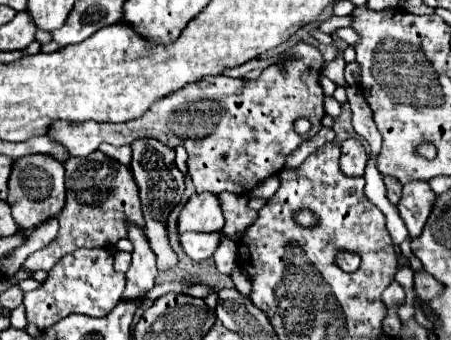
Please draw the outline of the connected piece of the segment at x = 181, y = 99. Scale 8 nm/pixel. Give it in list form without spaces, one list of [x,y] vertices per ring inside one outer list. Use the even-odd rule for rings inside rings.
[[[298,43],[288,53],[296,55],[294,63],[272,65],[256,81],[240,83],[224,75],[206,77],[166,99],[158,99],[138,119],[126,123],[54,123],[48,137],[58,139],[72,157],[86,157],[100,143],[132,145],[134,139],[150,135],[150,139],[164,141],[172,149],[184,145],[188,153],[188,175],[194,181],[196,193],[230,191],[246,195],[266,177],[278,175],[286,167],[286,157],[322,127],[324,93],[318,77],[324,59],[318,49],[304,43]],[[302,117],[312,123],[308,135],[294,131],[294,121]]]

